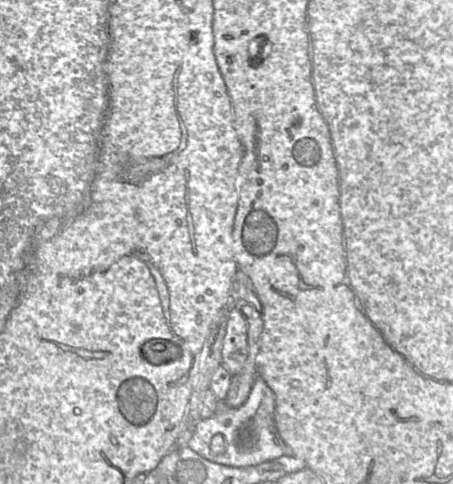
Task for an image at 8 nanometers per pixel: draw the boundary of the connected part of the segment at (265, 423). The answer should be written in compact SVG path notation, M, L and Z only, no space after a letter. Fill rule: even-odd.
M256 375L248 399L239 408L232 408L224 400L217 403L215 413L196 423L188 447L205 459L230 467L249 467L292 454L281 439L274 419L275 396L267 383ZM249 428L251 444L241 440L240 432Z

